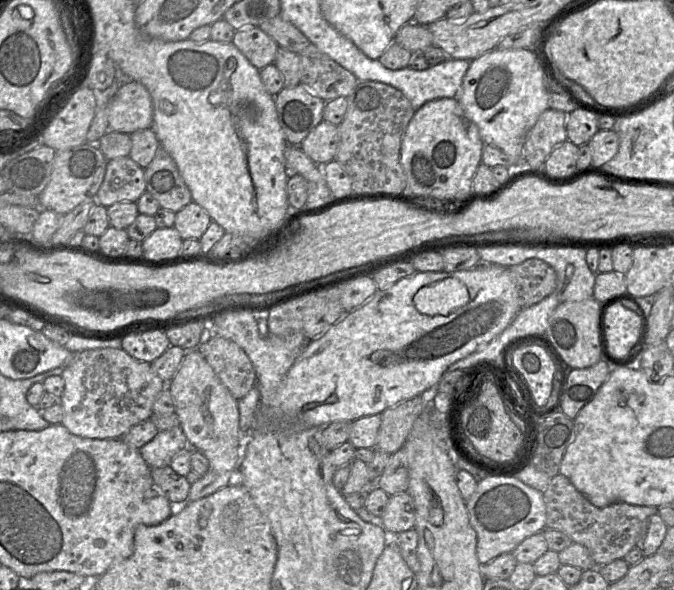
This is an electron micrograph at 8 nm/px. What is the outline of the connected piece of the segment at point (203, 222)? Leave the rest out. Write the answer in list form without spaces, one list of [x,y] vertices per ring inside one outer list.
[[[190,202],[175,215],[174,228],[182,240],[200,239],[207,230],[212,219],[197,203]]]

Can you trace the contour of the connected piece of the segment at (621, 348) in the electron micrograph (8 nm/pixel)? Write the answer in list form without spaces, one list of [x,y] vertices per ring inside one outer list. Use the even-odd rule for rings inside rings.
[[[616,303],[607,310],[605,325],[609,352],[617,357],[629,355],[641,335],[638,315]]]

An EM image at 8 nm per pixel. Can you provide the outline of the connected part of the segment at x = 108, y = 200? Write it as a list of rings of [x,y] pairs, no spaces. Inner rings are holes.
[[[129,156],[107,160],[96,201],[108,208],[117,202],[137,202],[145,192],[144,169]]]

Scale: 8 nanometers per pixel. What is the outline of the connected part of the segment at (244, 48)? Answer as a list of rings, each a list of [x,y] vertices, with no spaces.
[[[259,27],[237,30],[232,43],[258,70],[273,64],[276,59],[277,43]]]

